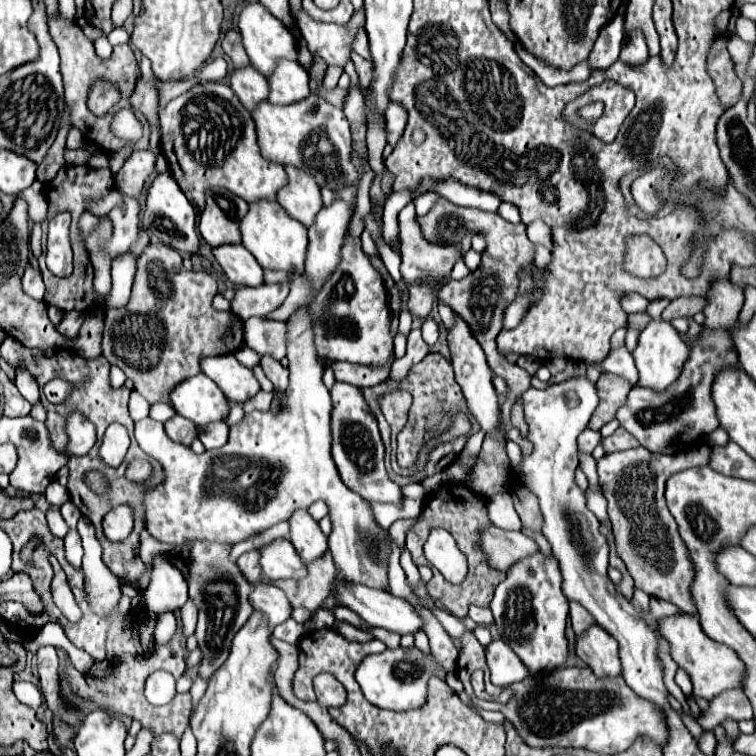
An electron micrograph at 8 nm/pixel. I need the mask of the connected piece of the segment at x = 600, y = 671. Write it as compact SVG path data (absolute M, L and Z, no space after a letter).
M599 625L577 637L577 655L593 669L597 677L621 675L619 643Z

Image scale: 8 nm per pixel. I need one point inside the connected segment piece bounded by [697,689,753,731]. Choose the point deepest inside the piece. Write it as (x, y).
(734, 704)

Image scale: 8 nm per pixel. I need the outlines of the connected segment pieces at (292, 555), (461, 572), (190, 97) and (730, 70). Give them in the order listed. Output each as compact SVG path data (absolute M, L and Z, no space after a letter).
M277 539L261 551L261 569L269 581L279 579L303 579L307 575L307 567L297 555L295 547L287 539Z
M433 529L429 533L424 544L424 555L448 582L459 584L465 579L468 572L466 557L447 531Z
M207 81L207 83L193 85L183 95L171 99L165 107L157 107L157 115L159 115L157 123L159 123L159 135L161 135L161 151L169 161L169 171L173 179L177 181L177 185L193 205L195 213L203 211L205 191L209 187L223 187L235 193L237 197L245 199L247 203L257 203L257 201L275 201L277 191L287 185L285 169L261 157L251 113L241 105L233 89L223 81L219 83Z
M717 37L711 43L707 71L715 83L717 97L725 109L733 107L741 99L741 79L735 73L735 63L727 51L727 37Z

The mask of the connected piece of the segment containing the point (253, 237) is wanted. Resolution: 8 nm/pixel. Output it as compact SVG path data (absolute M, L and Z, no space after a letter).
M259 203L259 207L249 207L245 221L241 221L243 245L263 269L281 269L293 275L301 275L305 269L307 255L307 227L301 227L295 219L289 219L285 211L281 211L279 203Z

